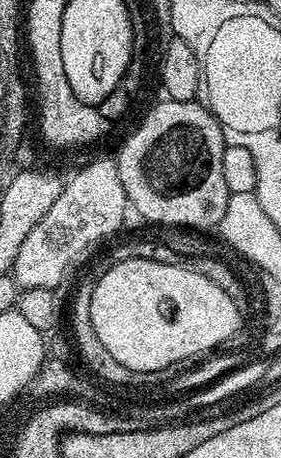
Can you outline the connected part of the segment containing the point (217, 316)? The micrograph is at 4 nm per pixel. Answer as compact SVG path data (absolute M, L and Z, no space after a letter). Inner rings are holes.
M132 258L130 262L116 261L112 265L95 282L89 299L89 328L97 332L97 340L101 340L118 363L137 372L170 371L186 358L195 358L214 346L231 342L228 335L235 330L235 306L231 306L231 302L223 298L221 288L211 286L201 272L140 258Z

